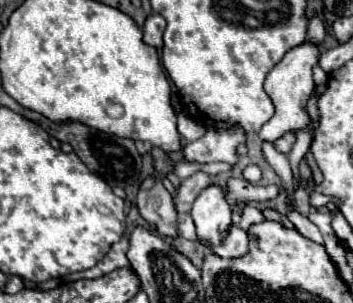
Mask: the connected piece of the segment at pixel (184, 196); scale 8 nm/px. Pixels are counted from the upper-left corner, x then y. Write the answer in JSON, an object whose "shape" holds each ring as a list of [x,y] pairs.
{"shape":[[[197,172],[185,180],[181,180],[175,196],[173,196],[173,202],[175,206],[191,206],[191,202],[195,200],[195,196],[209,184],[209,178],[207,174],[203,172]]]}

